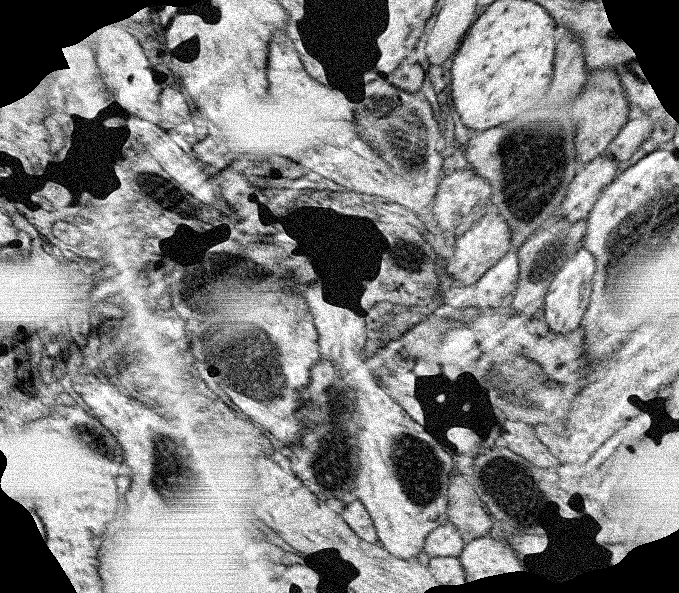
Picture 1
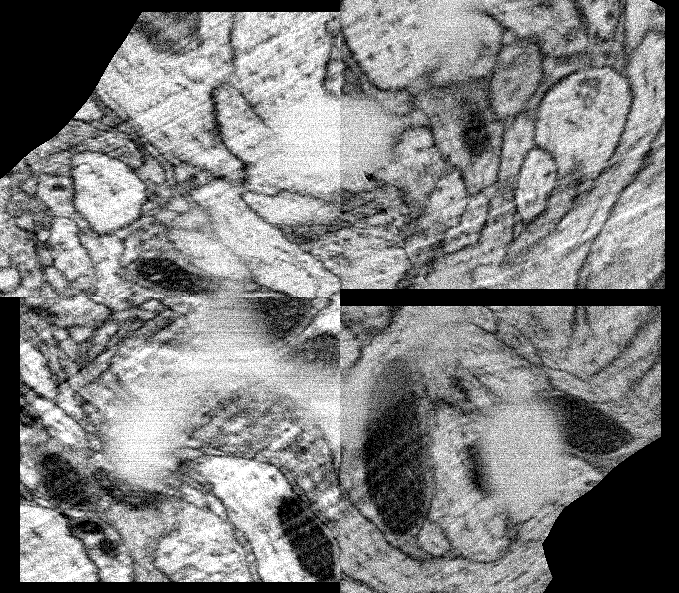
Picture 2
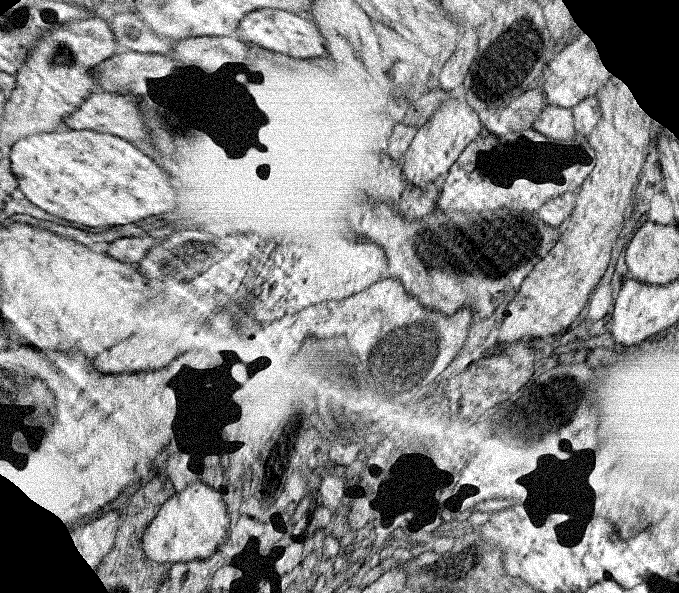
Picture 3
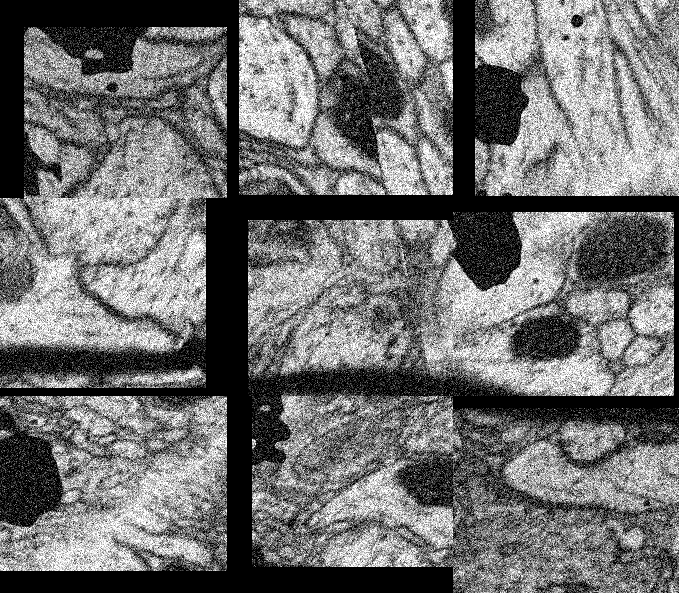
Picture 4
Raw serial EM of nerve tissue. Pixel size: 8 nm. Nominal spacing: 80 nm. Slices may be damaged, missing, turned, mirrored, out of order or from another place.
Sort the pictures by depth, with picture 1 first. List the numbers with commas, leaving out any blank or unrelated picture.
1, 4, 3, 2

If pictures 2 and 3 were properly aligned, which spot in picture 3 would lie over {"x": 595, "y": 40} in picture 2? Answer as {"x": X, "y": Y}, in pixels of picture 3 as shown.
{"x": 109, "y": 18}

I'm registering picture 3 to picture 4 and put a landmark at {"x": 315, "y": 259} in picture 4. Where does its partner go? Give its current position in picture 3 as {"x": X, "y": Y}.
{"x": 233, "y": 249}

